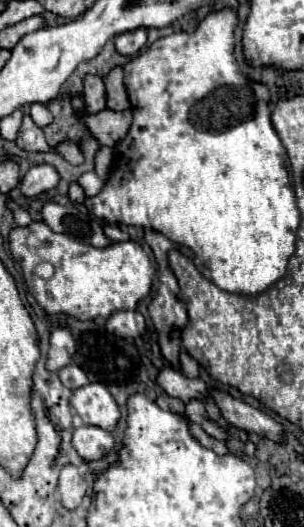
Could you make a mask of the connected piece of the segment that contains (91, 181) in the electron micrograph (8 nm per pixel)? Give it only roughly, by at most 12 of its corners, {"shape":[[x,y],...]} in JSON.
{"shape":[[94,171],[82,173],[78,183],[86,197],[102,191],[102,181]]}

